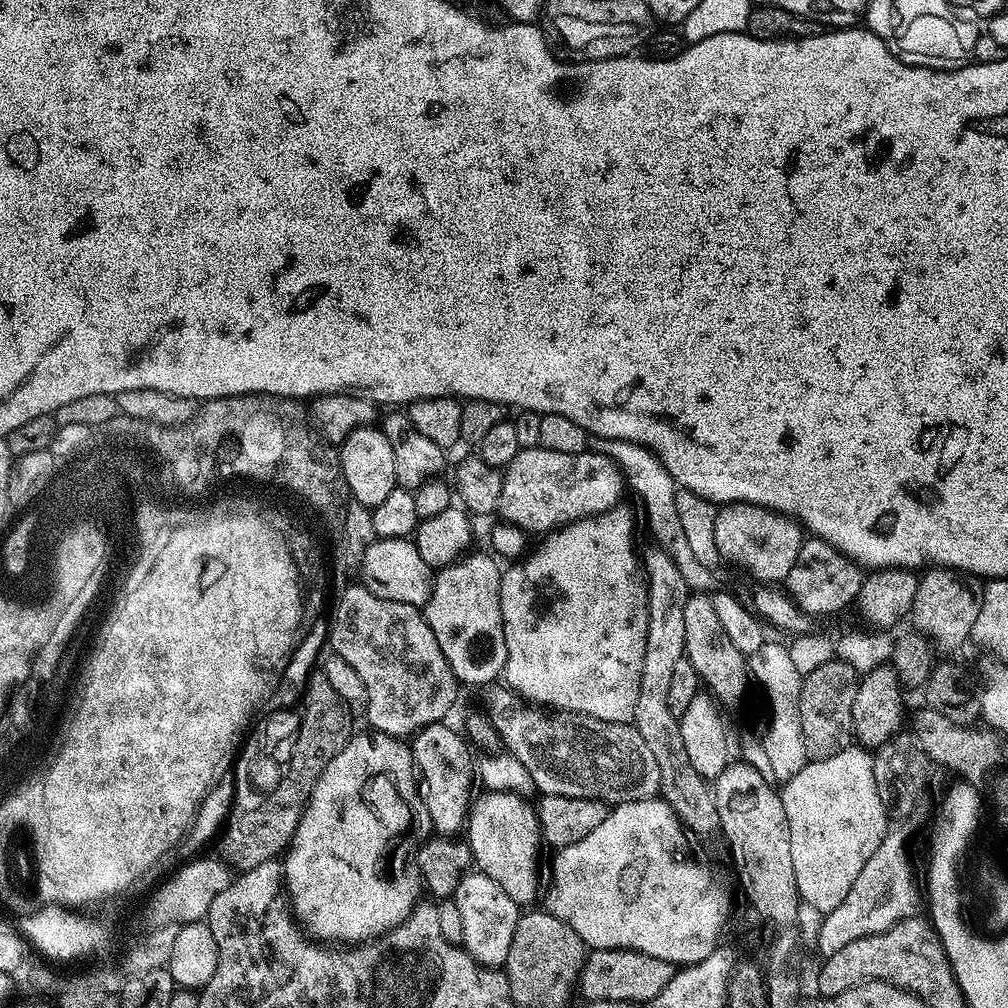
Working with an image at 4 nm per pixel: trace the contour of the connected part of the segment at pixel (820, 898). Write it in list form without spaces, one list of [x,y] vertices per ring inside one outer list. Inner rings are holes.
[[[853,744],[830,758],[810,760],[794,778],[785,781],[781,789],[787,826],[790,827],[790,856],[793,859],[795,884],[801,901],[819,914],[834,910],[846,898],[847,891],[854,886],[867,859],[888,835],[888,806],[876,787],[873,760],[873,753],[869,749]]]

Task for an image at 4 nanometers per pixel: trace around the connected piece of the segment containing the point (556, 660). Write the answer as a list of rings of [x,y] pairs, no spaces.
[[[625,506],[611,508],[597,516],[590,516],[587,520],[575,520],[572,524],[565,524],[563,528],[553,531],[543,537],[544,546],[532,557],[527,557],[521,562],[516,562],[513,568],[505,567],[500,577],[500,605],[502,606],[502,626],[506,634],[506,666],[502,673],[502,680],[507,687],[511,688],[521,700],[532,706],[543,706],[556,712],[577,712],[579,716],[598,718],[602,722],[618,722],[619,724],[632,724],[636,719],[636,707],[638,706],[638,690],[642,682],[642,658],[646,658],[646,626],[648,625],[648,586],[642,575],[642,564],[638,559],[638,550],[632,546],[632,512]]]

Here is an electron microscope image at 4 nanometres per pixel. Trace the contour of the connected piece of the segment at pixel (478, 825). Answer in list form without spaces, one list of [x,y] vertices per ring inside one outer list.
[[[485,791],[483,795],[473,799],[466,821],[466,843],[475,867],[494,878],[515,904],[528,906],[540,884],[536,863],[540,860],[542,841],[535,807],[528,805],[523,795],[514,792]]]

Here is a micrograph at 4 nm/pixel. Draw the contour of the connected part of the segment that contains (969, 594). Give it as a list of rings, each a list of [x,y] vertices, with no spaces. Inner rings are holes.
[[[932,566],[920,576],[918,594],[914,594],[910,613],[911,627],[931,640],[937,649],[960,648],[969,643],[978,610],[982,610],[981,581],[955,568]],[[928,572],[928,573],[927,573]]]

